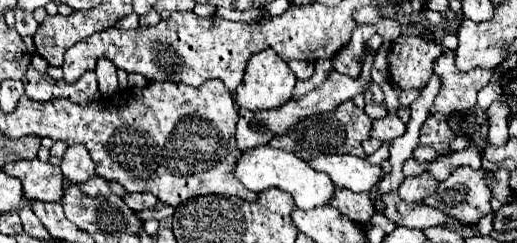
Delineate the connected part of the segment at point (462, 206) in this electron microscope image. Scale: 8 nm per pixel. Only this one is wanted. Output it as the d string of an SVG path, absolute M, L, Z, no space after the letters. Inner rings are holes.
M459 166L447 180L439 184L431 198L425 198L425 206L437 208L447 216L463 222L477 224L479 218L491 212L491 190L487 172Z

